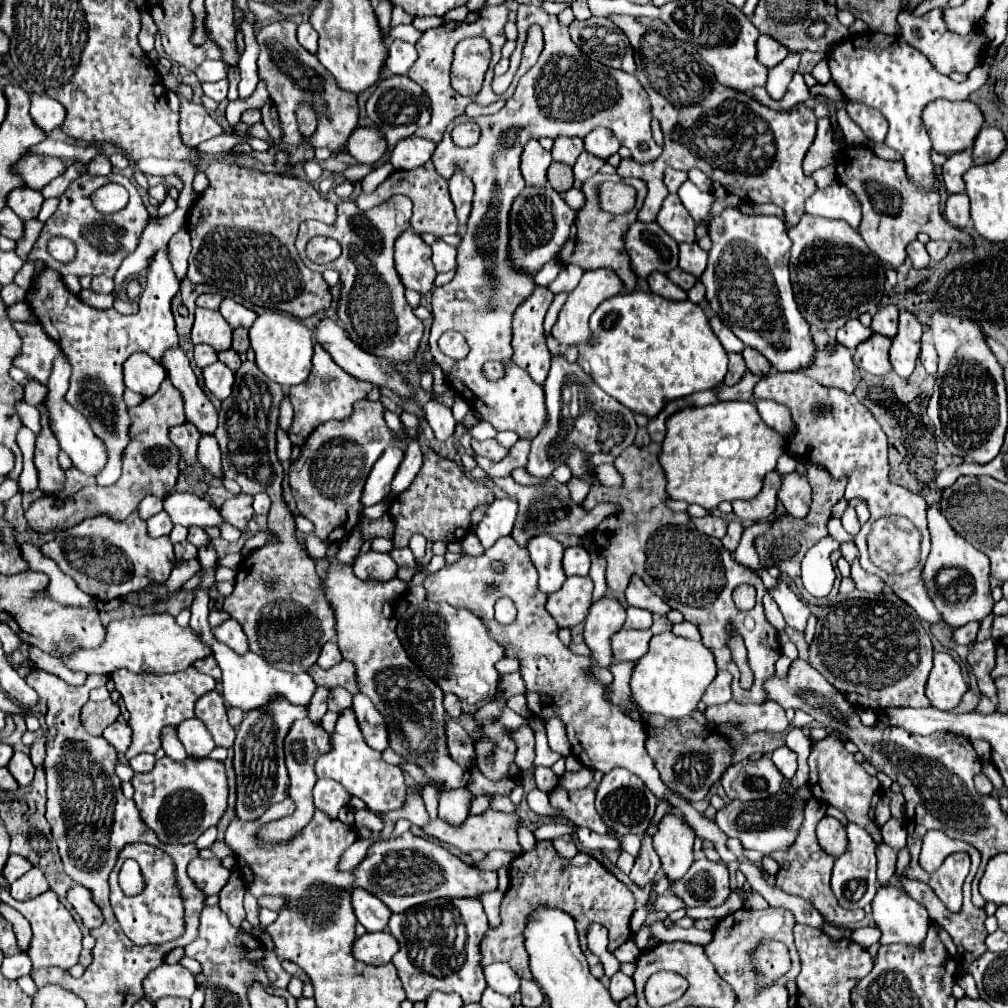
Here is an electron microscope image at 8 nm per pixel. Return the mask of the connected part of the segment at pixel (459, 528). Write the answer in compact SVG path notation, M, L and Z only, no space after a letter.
M421 441L423 451L423 467L411 487L397 495L391 501L389 515L395 521L393 533L393 547L407 547L413 533L425 535L429 541L443 541L453 543L461 541L471 531L471 511L481 503L491 503L493 491L477 481L471 481L455 461L437 455L427 443Z

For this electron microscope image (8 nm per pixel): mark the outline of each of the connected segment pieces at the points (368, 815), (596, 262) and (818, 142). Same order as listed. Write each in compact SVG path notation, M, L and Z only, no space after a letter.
M359 809L359 811L355 811L355 827L369 827L373 831L381 831L383 821L381 821L379 813L375 813L371 809Z
M597 173L595 177L591 177L591 181L585 181L583 183L583 193L587 197L587 203L585 207L577 213L575 217L575 225L571 227L571 237L567 241L567 245L561 249L559 253L559 259L565 263L565 265L581 265L583 269L595 269L595 267L609 267L609 269L615 269L617 275L621 277L621 281L625 283L627 289L633 289L635 287L635 273L631 271L631 261L629 261L629 255L625 253L625 241L623 241L623 235L627 231L629 225L633 225L637 221L637 211L641 209L643 205L643 199L647 195L647 185L643 185L643 181L639 179L621 179L623 183L631 185L637 189L637 203L633 207L633 211L625 213L625 215L609 215L601 209L599 205L599 191L597 187L603 183L603 181L619 181L619 177L611 177L611 175L603 175L603 173Z
M819 119L817 125L817 137L803 161L803 171L807 177L811 177L817 169L835 165L837 161L837 147L833 143L833 131L831 131L831 121L829 119Z

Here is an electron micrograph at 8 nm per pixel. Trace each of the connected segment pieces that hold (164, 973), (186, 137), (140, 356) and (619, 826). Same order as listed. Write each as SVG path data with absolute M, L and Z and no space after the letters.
M161 965L155 969L155 973L149 973L147 981L143 981L145 997L151 1001L157 1001L161 997L173 995L173 997L191 997L197 983L191 971L187 971L183 965Z
M167 89L167 92L173 92L179 97L179 103L181 103L179 111L183 117L181 119L181 137L183 137L183 141L187 141L187 145L197 147L199 143L203 143L215 135L224 134L221 131L221 125L209 115L202 105L180 97L175 90Z
M133 353L125 365L125 385L131 391L137 391L145 397L151 397L159 391L163 379L165 379L165 369L159 361L149 357L147 353Z
M613 769L607 775L603 775L599 787L597 787L597 799L595 799L595 809L599 811L601 819L605 821L607 827L611 827L613 831L625 835L625 833L635 833L635 835L643 835L645 829L651 825L655 809L657 809L659 799L645 787L645 783L633 775L627 769Z

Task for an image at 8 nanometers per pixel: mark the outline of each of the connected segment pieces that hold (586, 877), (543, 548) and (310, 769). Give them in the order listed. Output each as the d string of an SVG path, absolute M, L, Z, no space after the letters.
M539 841L535 845L535 849L523 851L521 855L517 855L509 865L509 877L511 877L511 887L505 893L505 899L501 905L503 923L497 929L489 929L487 937L481 941L481 953L483 953L481 965L485 967L495 961L505 961L517 973L527 973L527 977L531 977L529 955L527 955L527 949L523 943L523 931L527 927L531 913L537 907L553 907L553 909L561 909L561 911L569 913L575 919L581 951L587 957L591 975L601 979L603 965L601 965L599 957L587 949L585 931L595 921L605 925L609 931L609 951L611 953L619 945L629 941L629 935L631 935L629 919L635 911L635 899L633 899L631 891L619 879L615 879L613 873L609 873L599 861L595 861L587 853L577 853L573 859L559 859L551 841Z
M537 535L527 543L527 551L539 573L539 589L547 595L557 591L565 581L565 573L561 569L563 545L551 535Z
M309 717L295 721L295 725L291 727L291 733L287 735L287 741L285 741L285 759L287 759L287 769L289 769L289 777L291 777L289 797L295 803L295 813L265 825L259 831L261 841L289 841L299 829L303 829L313 819L313 813L315 813L313 787L317 783L315 761L329 751L331 751L331 733L325 733L325 729Z

